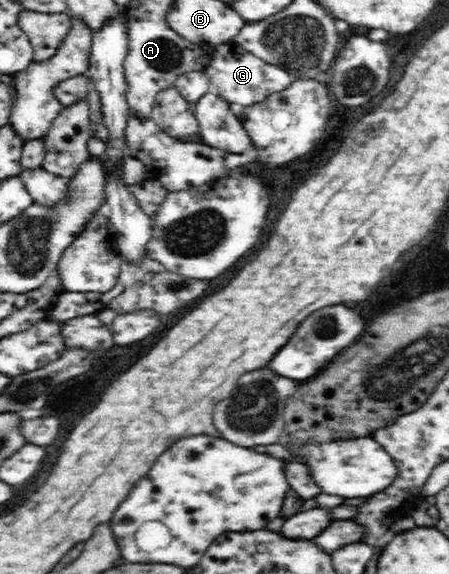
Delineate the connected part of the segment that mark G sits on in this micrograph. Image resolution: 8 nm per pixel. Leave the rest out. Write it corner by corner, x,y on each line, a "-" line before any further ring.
218,45
207,50
210,55
209,66
204,73
205,77
209,79
209,93
220,95
229,104
241,104
246,107
260,103
265,100
265,97
289,88
295,79
283,68
265,62
239,46
225,48
223,45

